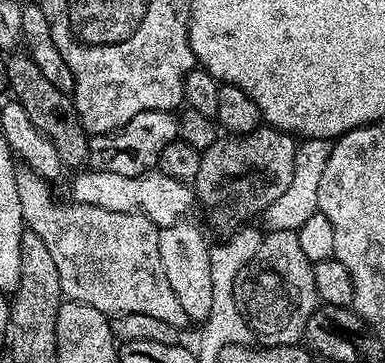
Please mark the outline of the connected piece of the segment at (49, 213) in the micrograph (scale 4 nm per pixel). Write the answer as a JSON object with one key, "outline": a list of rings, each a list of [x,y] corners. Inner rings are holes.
{"outline":[[[27,169],[17,170],[16,180],[27,230],[42,237],[54,266],[58,269],[60,294],[65,300],[85,303],[109,317],[126,313],[146,313],[178,328],[183,328],[189,322],[178,297],[174,297],[174,289],[170,289],[170,281],[166,281],[166,269],[162,269],[162,257],[158,257],[160,233],[155,223],[134,213],[118,213],[71,201],[59,203],[48,188],[51,187],[49,180]]]}

